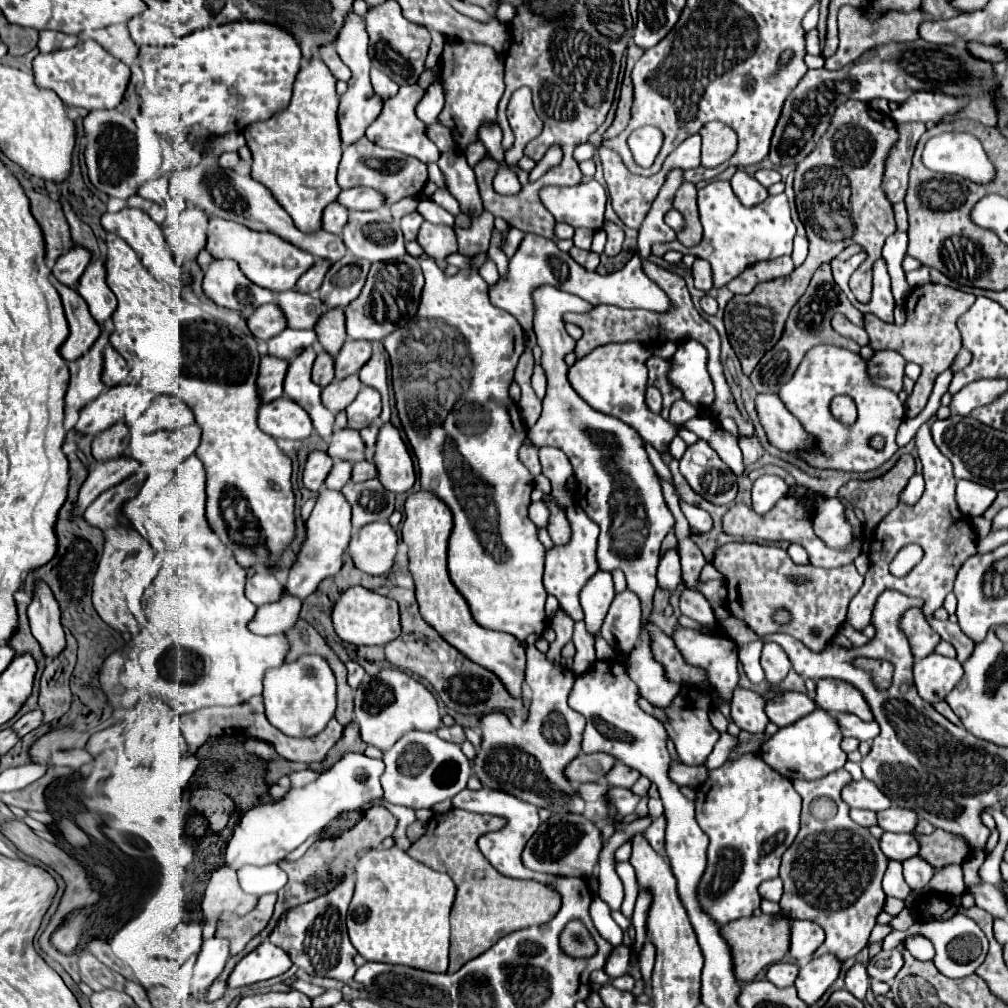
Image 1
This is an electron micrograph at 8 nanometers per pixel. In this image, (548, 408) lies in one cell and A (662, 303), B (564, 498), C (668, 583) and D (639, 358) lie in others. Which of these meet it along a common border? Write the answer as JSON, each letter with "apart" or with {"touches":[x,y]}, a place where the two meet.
{"A":{"touches":[559,289]},"B":{"touches":[563,453]},"C":{"touches":[656,571]},"D":{"touches":[602,411]}}

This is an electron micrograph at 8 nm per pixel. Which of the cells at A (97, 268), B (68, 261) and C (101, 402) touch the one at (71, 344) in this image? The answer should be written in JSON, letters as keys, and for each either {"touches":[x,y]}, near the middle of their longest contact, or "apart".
{"A":{"touches":[87,307]},"B":{"touches":[63,283]},"C":"apart"}

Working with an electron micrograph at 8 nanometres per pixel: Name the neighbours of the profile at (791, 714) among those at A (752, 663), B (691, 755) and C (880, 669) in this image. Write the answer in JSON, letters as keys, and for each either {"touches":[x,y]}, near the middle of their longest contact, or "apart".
{"A":"apart","B":"apart","C":"apart"}

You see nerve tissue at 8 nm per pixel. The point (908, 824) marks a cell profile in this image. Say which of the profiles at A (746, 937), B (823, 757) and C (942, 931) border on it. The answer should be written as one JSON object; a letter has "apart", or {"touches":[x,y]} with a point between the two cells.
{"A":"apart","B":"apart","C":"apart"}

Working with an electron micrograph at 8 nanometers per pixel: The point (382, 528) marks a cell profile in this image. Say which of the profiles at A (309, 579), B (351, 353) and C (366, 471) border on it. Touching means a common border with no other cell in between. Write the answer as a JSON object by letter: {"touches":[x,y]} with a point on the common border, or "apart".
{"A":{"touches":[349,540]},"B":"apart","C":"apart"}

